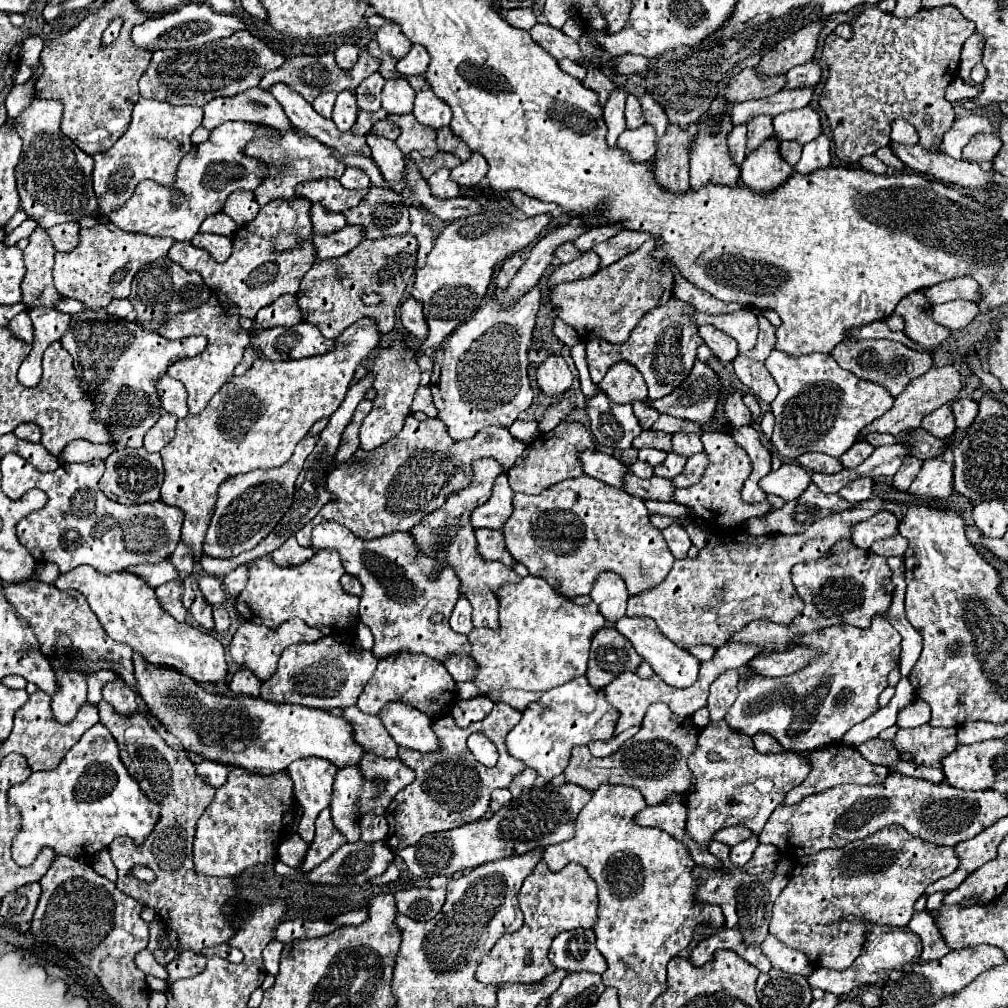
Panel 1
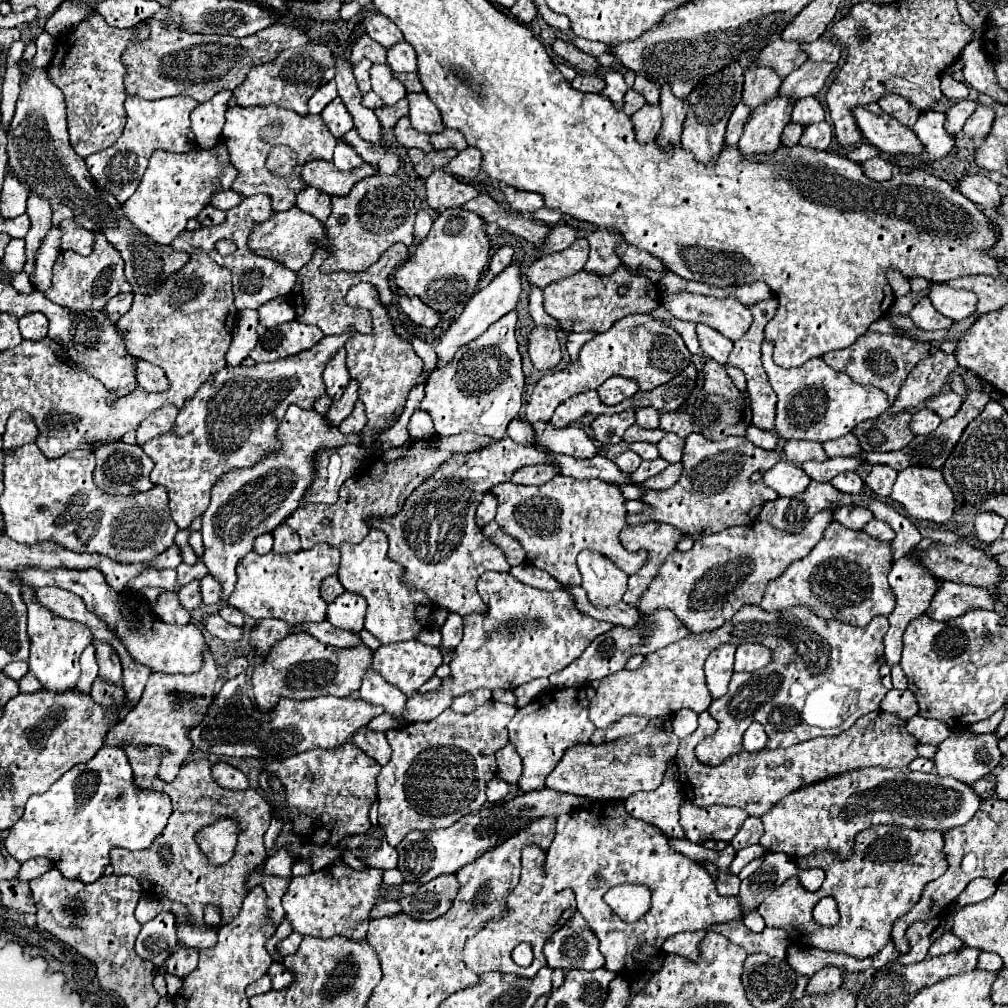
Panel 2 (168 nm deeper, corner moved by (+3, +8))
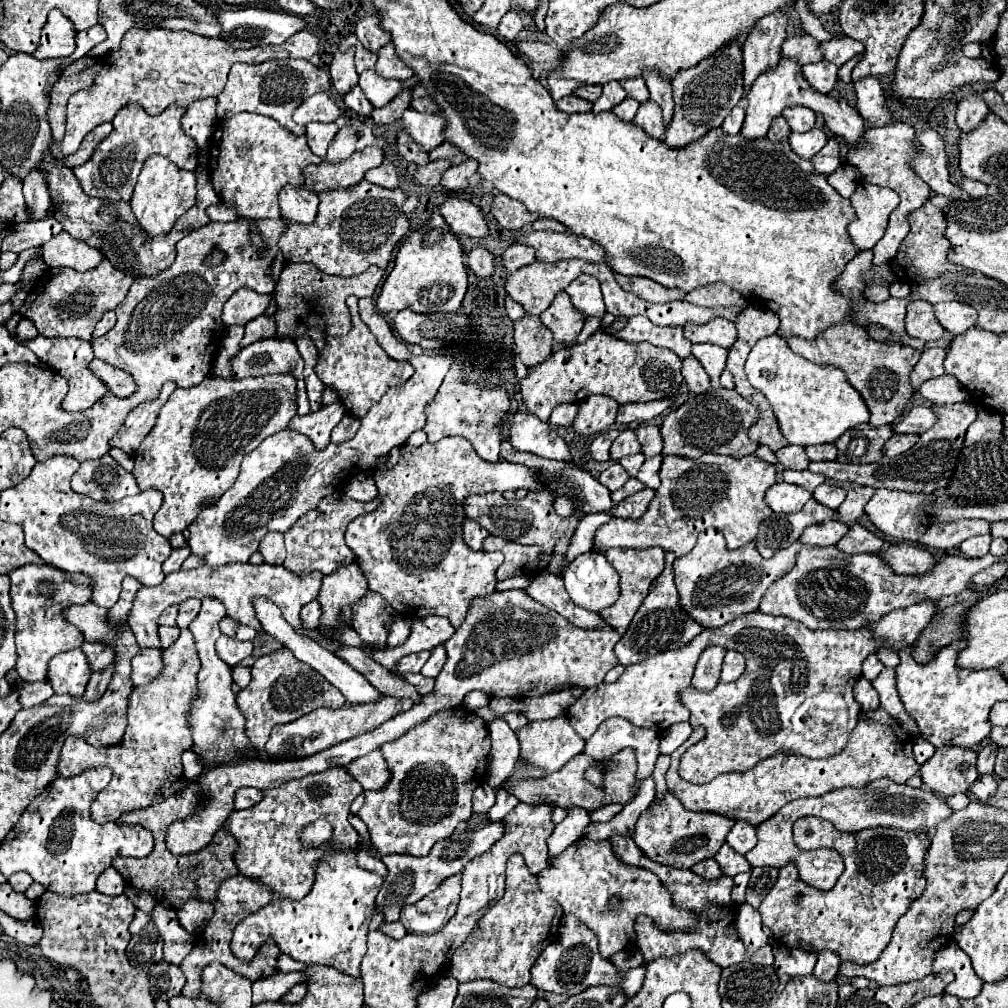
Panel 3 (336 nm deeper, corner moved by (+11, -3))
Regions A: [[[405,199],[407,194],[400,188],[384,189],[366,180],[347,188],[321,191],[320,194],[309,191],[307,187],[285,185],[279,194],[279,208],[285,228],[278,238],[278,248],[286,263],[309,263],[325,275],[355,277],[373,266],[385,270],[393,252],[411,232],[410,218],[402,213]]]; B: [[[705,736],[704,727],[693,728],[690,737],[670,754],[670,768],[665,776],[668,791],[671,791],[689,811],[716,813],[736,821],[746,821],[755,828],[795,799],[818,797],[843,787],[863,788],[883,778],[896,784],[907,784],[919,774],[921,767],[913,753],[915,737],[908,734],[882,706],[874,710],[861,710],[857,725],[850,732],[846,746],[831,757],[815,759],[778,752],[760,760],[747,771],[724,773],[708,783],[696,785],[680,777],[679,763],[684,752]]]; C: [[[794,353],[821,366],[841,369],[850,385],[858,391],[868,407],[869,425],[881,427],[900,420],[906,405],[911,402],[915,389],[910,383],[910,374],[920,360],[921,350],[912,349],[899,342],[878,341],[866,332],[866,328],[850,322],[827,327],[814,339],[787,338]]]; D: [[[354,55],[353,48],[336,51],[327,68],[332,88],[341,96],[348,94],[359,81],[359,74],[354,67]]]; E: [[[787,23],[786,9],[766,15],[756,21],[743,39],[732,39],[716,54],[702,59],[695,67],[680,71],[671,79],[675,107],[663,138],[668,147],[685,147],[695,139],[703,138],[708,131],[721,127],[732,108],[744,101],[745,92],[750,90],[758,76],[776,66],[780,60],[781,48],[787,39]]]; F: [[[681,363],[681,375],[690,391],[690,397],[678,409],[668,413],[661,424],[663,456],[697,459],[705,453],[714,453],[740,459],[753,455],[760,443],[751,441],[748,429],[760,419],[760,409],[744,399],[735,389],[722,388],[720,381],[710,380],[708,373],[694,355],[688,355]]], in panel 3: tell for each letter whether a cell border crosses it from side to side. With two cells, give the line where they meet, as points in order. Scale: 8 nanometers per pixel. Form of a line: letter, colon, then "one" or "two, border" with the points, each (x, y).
A: two, border (319, 194), (317, 211), (312, 222), (300, 223), (283, 219)
B: one
C: one
D: one
E: two, border (742, 39), (740, 45), (743, 88), (745, 91)
F: two, border (712, 381), (712, 387), (708, 390), (699, 394), (690, 394)

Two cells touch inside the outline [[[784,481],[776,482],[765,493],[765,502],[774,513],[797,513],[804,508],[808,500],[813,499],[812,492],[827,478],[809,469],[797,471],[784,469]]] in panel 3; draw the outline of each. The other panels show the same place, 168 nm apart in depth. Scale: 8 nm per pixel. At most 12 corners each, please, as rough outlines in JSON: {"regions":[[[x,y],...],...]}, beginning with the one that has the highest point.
{"regions":[[[784,469],[782,479],[810,491],[828,481],[809,469]],[[784,481],[774,483],[765,502],[774,513],[797,513],[810,491]]]}

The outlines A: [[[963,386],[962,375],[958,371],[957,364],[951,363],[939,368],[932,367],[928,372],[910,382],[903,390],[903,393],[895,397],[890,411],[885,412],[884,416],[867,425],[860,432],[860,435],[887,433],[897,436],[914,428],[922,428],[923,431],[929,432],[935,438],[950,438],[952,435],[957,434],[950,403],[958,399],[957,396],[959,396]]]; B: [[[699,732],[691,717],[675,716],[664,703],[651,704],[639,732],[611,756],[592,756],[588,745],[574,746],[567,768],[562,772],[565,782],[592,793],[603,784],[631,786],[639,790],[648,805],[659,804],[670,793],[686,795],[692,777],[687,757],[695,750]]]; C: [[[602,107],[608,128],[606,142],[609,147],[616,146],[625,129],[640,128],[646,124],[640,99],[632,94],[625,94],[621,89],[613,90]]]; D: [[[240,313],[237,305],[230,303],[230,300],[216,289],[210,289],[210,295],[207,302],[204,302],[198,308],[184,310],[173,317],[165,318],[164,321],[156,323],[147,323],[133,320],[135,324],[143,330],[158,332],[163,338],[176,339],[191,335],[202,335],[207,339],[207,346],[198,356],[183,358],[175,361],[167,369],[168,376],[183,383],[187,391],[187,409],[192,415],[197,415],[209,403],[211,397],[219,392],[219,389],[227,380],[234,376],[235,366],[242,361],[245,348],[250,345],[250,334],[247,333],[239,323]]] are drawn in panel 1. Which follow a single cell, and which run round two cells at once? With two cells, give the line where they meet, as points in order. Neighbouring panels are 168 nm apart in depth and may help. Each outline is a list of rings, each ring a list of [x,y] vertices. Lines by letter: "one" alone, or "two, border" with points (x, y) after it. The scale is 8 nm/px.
A: two, border (949, 404), (945, 403), (930, 411), (920, 421), (920, 427)
B: one
C: two, border (628, 94), (625, 97), (623, 109), (626, 128)
D: one

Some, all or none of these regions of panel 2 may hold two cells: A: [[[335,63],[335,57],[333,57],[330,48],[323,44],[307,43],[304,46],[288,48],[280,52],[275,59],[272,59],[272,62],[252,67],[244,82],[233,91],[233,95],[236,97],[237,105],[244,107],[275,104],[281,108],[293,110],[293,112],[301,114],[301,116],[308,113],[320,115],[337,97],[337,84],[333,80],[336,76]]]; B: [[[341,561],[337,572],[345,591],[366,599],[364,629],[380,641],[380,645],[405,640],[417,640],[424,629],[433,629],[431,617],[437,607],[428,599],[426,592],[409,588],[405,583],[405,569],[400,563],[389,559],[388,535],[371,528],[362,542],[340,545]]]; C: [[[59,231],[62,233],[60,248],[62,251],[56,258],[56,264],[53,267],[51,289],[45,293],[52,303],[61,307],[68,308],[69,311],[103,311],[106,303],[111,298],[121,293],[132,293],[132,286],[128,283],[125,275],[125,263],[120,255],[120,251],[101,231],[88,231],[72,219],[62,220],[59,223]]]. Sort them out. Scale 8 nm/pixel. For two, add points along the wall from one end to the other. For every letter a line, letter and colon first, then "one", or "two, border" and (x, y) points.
A: two, border (332, 80), (330, 79), (323, 83), (307, 100), (306, 108), (309, 112)
B: one
C: two, border (93, 231), (92, 248), (87, 255), (82, 255), (72, 249), (64, 249), (62, 251)

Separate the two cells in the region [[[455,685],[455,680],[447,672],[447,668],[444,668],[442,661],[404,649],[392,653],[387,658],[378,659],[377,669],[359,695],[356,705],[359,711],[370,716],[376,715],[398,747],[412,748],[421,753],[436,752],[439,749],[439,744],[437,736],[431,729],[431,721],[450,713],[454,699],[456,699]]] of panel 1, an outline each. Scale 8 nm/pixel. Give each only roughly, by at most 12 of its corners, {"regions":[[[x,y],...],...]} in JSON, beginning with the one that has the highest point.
{"regions":[[[406,649],[378,659],[356,702],[448,715],[455,680],[442,661]],[[403,703],[376,716],[398,747],[439,749],[432,718]]]}

